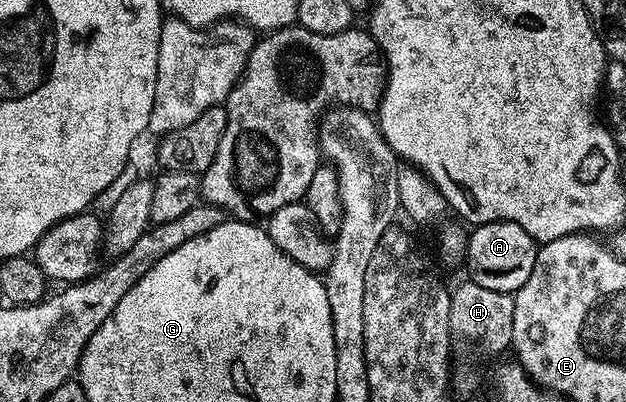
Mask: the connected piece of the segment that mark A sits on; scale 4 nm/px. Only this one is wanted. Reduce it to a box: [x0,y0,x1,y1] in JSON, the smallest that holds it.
[466,220,538,293]

